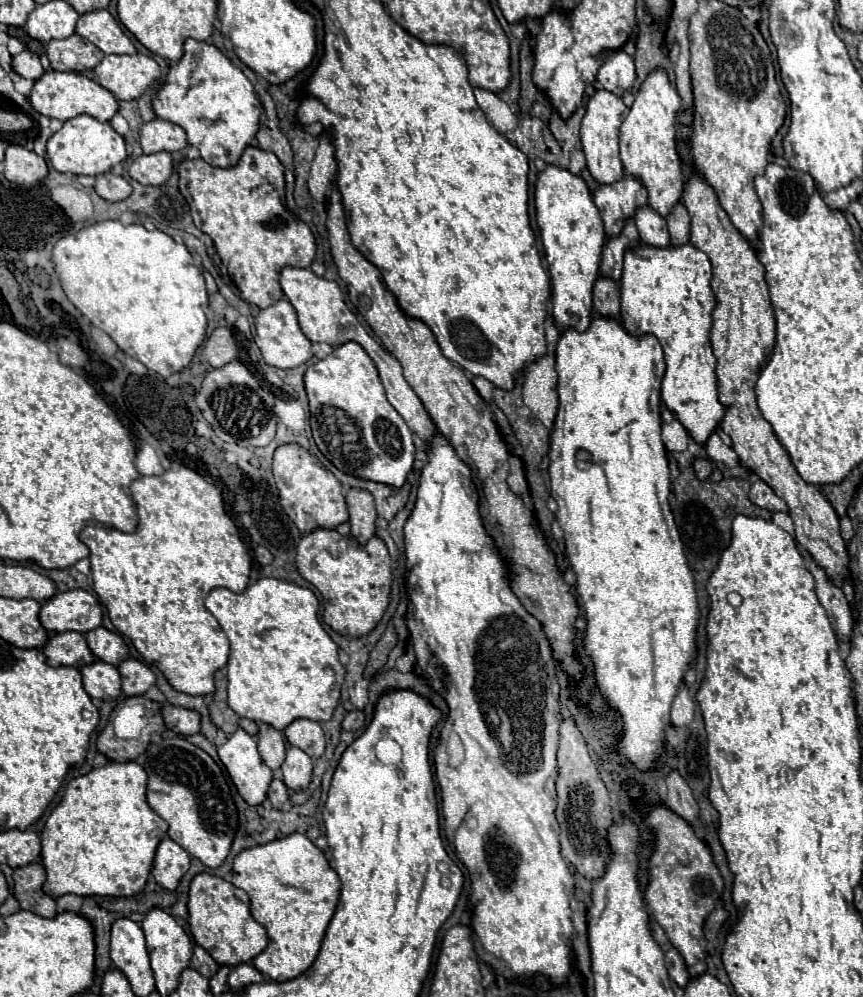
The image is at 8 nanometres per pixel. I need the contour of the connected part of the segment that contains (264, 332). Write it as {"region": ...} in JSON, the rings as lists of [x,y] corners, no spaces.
{"region":[[[280,299],[278,303],[260,311],[260,315],[256,317],[256,337],[254,337],[254,341],[260,347],[264,361],[268,365],[274,365],[274,367],[280,367],[280,369],[298,367],[312,357],[312,349],[310,349],[312,343],[300,331],[300,325],[298,325],[298,319],[296,319],[296,309],[286,299]]]}

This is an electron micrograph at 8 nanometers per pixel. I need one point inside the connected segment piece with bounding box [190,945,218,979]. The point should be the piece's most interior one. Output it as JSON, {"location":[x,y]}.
{"location":[202,962]}

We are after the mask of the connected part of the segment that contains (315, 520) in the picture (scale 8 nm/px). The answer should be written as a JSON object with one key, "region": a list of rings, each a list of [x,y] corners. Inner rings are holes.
{"region":[[[280,445],[274,453],[272,473],[278,487],[278,497],[284,513],[300,529],[300,533],[312,533],[316,529],[336,529],[348,521],[346,500],[340,481],[322,467],[322,463],[312,457],[300,445]]]}

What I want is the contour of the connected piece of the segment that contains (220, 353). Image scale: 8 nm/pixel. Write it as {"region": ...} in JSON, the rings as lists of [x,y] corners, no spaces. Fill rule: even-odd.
{"region":[[[218,327],[202,345],[202,355],[212,367],[222,367],[236,359],[238,347],[228,327]]]}

